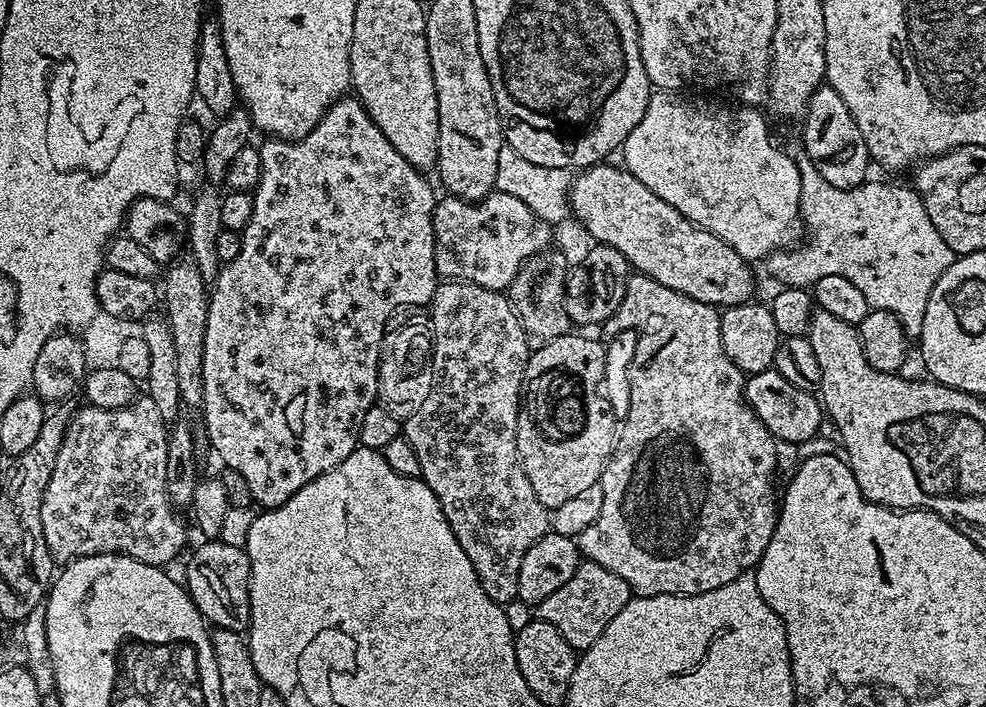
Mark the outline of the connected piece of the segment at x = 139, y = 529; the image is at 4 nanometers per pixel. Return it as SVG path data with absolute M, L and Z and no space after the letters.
M147 394L141 395L131 404L122 406L118 410L102 410L84 406L81 412L79 409L73 415L72 421L68 424L66 438L62 442L62 450L58 450L58 462L54 462L54 474L50 474L50 486L46 486L46 494L42 498L42 534L46 534L46 546L50 550L53 561L67 562L83 556L120 552L138 562L146 562L156 568L164 568L183 550L184 539L187 538L188 532L184 529L183 522L176 517L177 509L169 500L166 490L166 446L169 431L169 425L162 418L162 414L158 414L158 406L154 406L154 402Z

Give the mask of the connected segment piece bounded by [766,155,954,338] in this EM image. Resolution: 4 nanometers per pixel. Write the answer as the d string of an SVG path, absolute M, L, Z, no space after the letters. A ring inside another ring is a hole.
M801 155L796 160L800 175L800 219L806 229L806 242L791 250L781 250L767 257L768 272L777 276L781 285L789 288L807 288L818 282L818 278L827 278L829 274L842 274L866 294L869 309L877 308L894 314L904 323L904 333L909 338L919 338L922 334L922 318L926 318L926 302L930 302L930 290L942 278L945 270L951 266L954 253L946 242L942 242L942 234L934 230L934 222L930 222L930 214L926 214L926 206L915 187L903 188L900 184L883 184L875 178L857 186L857 188L839 188L830 186L822 174L818 174L818 166L808 156Z

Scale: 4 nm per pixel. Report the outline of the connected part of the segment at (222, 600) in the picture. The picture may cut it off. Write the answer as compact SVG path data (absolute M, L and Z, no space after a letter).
M216 538L204 545L188 560L186 587L196 608L209 625L243 633L250 622L250 558L243 547L223 544Z

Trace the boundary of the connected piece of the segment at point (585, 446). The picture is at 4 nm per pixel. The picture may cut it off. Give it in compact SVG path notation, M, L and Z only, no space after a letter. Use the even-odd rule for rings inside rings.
M559 336L529 355L524 378L516 431L518 454L524 462L526 478L530 478L534 494L538 494L538 502L551 510L575 498L580 491L599 484L604 467L612 457L618 420L612 417L612 408L600 389L604 384L604 348L588 336Z

